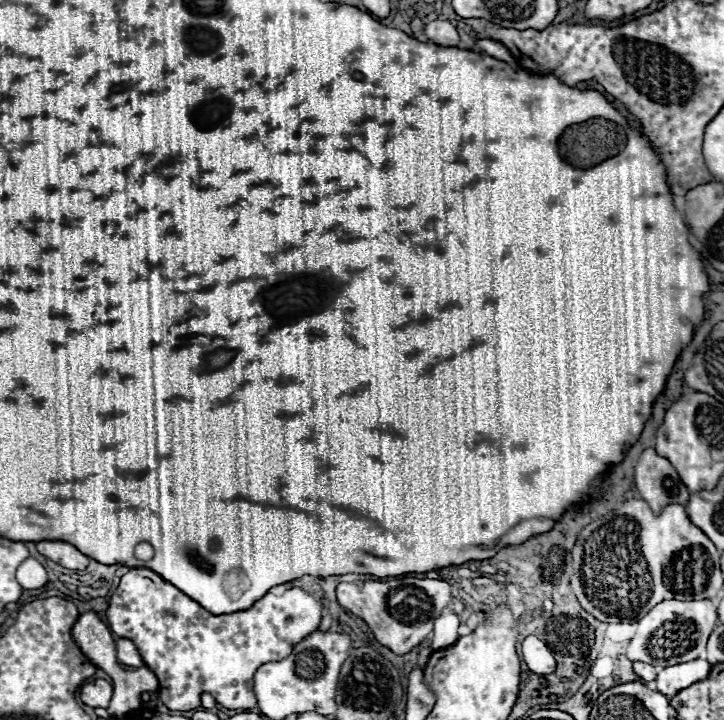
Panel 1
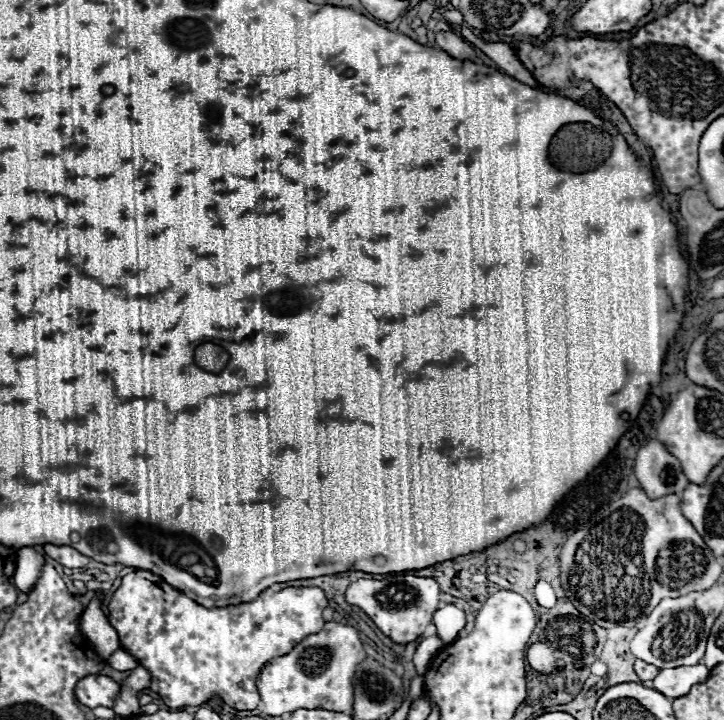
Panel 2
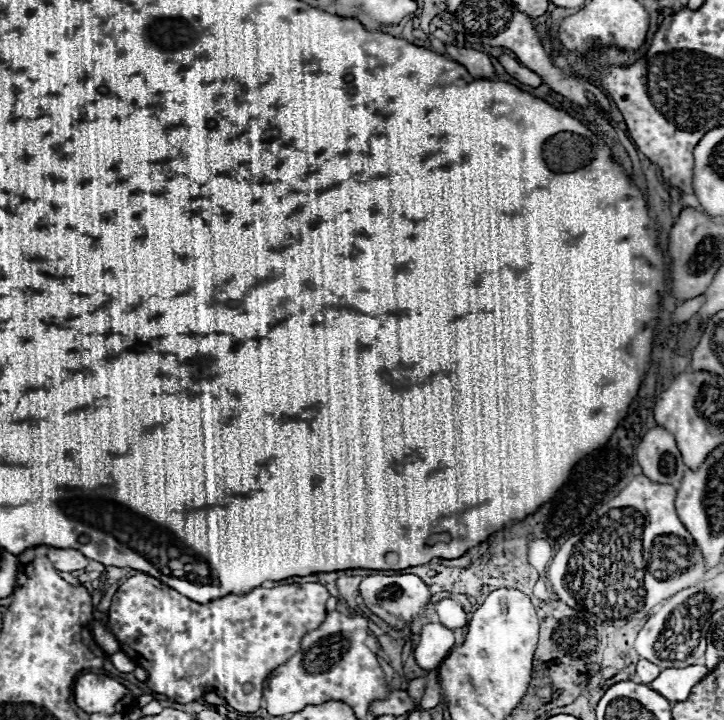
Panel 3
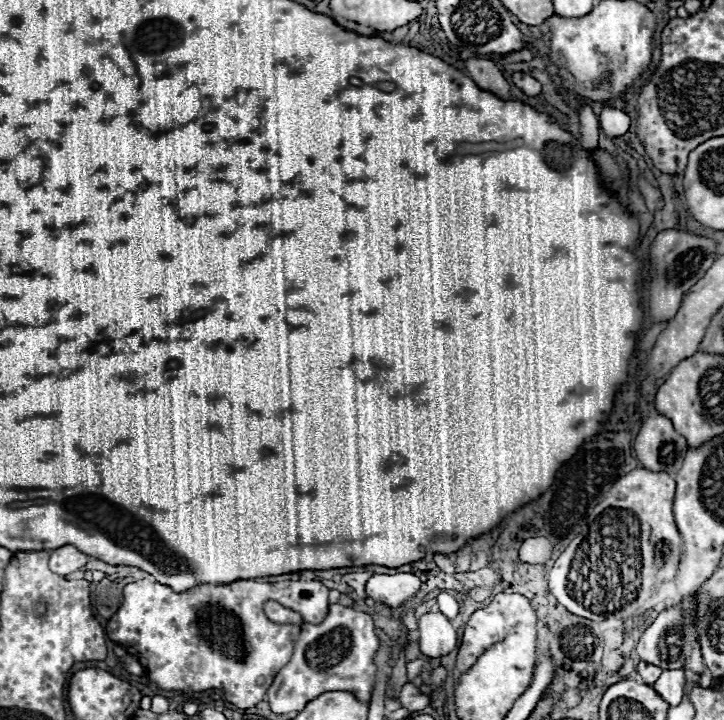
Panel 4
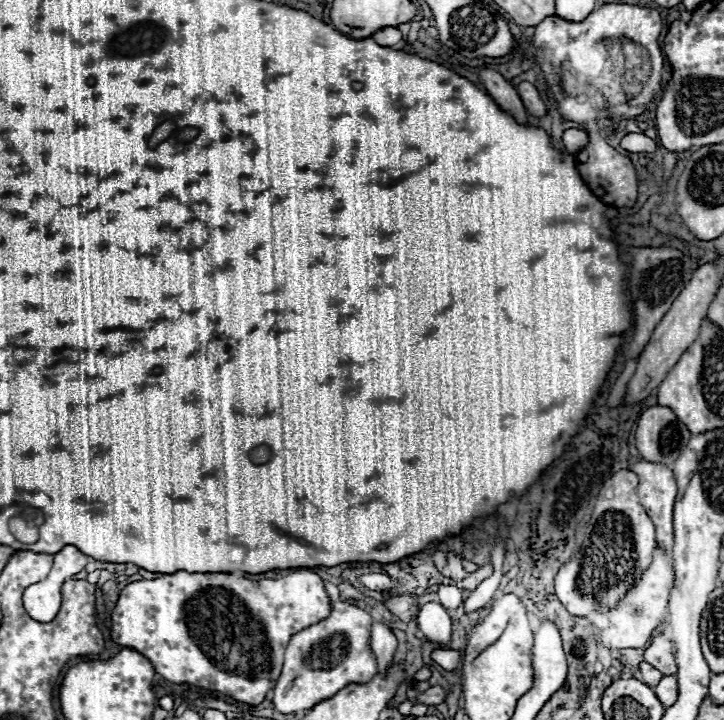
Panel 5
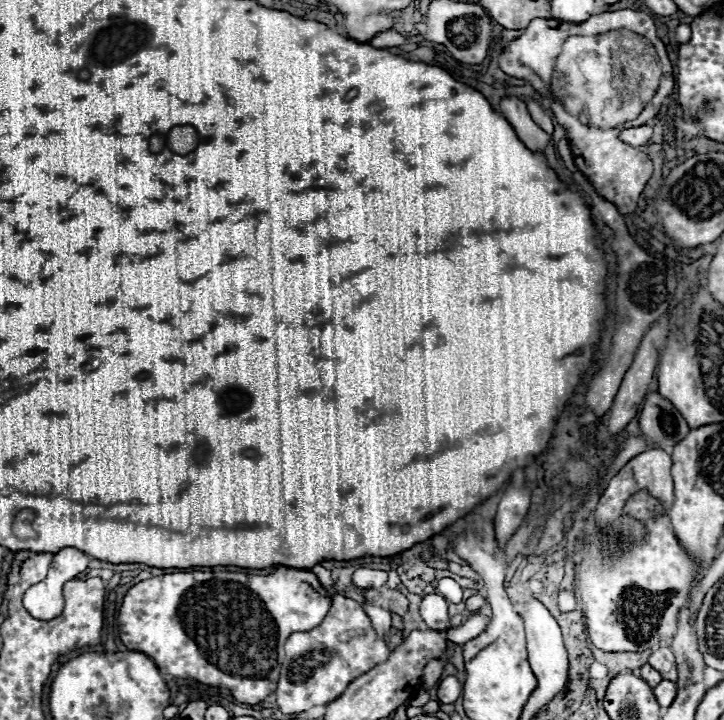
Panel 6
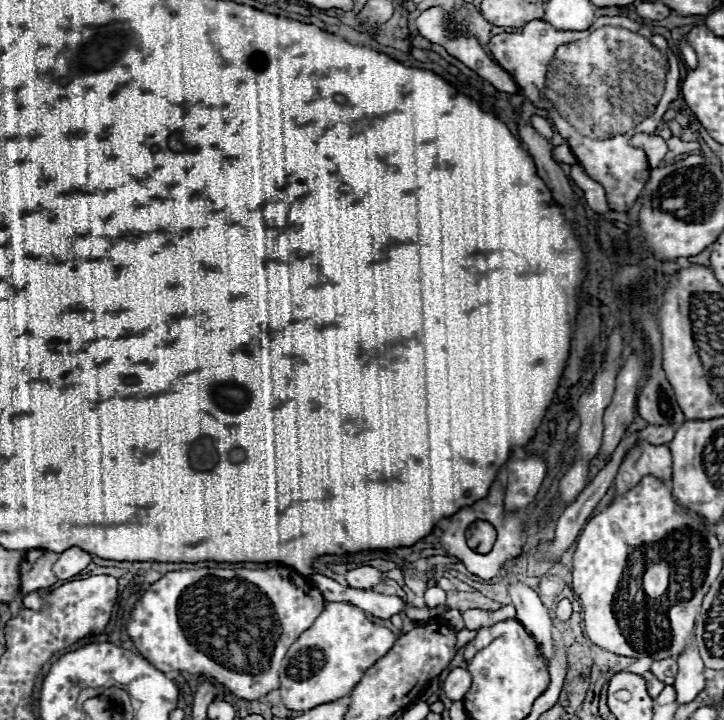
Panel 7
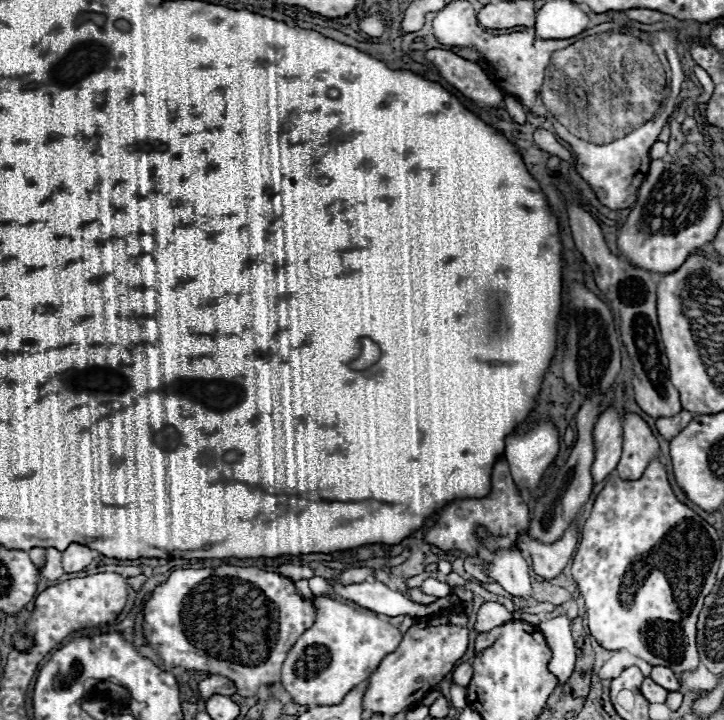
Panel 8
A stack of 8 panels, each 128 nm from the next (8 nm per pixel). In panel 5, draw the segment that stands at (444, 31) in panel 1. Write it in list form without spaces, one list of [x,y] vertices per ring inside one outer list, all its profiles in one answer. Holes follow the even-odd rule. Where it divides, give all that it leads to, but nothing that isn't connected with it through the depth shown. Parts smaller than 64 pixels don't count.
[[[486,68],[480,74],[480,82],[486,86],[488,94],[494,98],[494,102],[508,112],[518,124],[528,124],[528,114],[524,110],[524,104],[518,96],[518,92],[512,88],[512,84],[508,84],[498,72]]]

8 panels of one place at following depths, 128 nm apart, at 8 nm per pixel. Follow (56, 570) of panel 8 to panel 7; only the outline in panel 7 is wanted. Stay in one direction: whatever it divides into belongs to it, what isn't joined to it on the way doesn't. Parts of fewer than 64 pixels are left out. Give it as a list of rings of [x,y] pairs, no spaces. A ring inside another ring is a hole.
[[[32,550],[22,566],[22,594],[34,592],[38,588],[48,588],[56,584],[56,574],[52,572],[54,562],[60,554],[48,550]]]

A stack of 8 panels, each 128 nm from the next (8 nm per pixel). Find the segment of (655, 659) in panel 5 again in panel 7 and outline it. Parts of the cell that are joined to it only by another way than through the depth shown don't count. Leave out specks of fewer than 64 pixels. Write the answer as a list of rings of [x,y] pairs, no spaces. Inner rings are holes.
[[[658,660],[652,664],[652,674],[664,682],[666,686],[672,686],[674,684],[674,678],[676,678],[676,672],[678,672],[678,666],[674,660]]]

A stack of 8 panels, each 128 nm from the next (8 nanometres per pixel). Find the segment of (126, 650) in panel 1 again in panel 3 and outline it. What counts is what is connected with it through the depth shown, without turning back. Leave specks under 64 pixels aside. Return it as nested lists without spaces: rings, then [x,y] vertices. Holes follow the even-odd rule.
[[[116,652],[116,654],[112,654],[110,660],[112,660],[112,664],[114,664],[120,672],[134,672],[134,668],[136,668],[136,664],[134,664],[124,652]]]

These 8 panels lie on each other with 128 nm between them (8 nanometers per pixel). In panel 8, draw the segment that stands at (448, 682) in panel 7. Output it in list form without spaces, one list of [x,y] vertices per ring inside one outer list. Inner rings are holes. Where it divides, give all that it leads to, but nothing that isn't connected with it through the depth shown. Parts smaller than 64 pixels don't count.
[[[462,662],[454,668],[454,674],[452,674],[452,680],[460,686],[468,686],[470,684],[470,678],[472,678],[472,662]]]

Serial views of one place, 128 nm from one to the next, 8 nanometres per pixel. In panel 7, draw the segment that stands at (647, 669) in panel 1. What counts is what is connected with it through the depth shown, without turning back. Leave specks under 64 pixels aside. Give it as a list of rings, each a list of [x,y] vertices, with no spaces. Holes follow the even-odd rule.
[[[646,672],[646,674],[644,674],[644,680],[646,680],[646,688],[648,688],[650,698],[658,698],[658,696],[660,696],[660,692],[664,690],[662,682],[658,682],[650,672]]]

